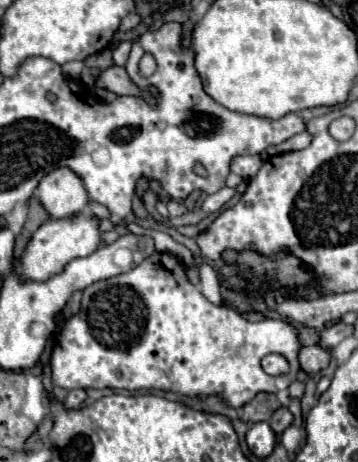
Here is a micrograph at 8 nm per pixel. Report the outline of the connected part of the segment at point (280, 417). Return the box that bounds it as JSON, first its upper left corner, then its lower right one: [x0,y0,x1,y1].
[270,407,292,433]

